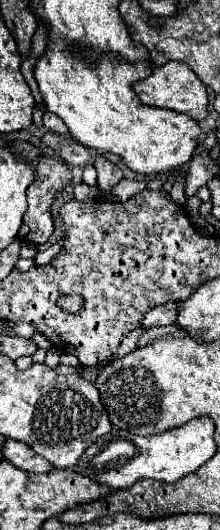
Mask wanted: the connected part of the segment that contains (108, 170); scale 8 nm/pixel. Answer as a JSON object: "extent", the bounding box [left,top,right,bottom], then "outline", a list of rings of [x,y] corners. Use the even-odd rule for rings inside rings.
{"extent":[94,156,122,194],"outline":[[[104,156],[96,158],[94,168],[98,170],[98,188],[106,194],[122,180],[122,170],[116,164],[108,162]]]}

